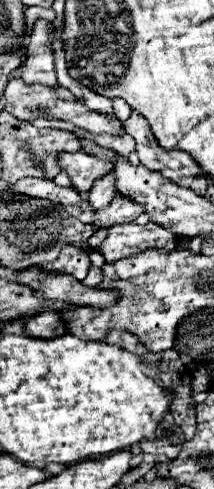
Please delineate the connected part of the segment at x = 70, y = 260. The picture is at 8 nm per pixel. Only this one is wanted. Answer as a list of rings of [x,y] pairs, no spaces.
[[[66,245],[58,259],[56,261],[50,261],[50,263],[42,263],[42,265],[36,265],[38,269],[42,271],[54,271],[54,273],[66,273],[66,275],[72,275],[74,279],[82,281],[86,275],[88,275],[88,269],[90,269],[90,259],[84,251],[80,251],[78,247],[72,247],[72,245]]]

